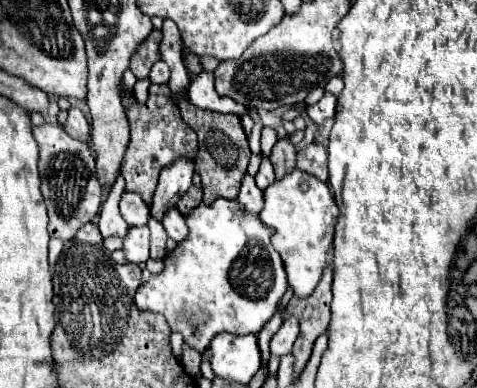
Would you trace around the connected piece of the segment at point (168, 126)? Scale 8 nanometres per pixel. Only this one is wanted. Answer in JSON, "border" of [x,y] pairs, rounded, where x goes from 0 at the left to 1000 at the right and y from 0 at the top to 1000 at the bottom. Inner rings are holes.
{"border":[[[317,219],[308,265],[283,260],[266,281],[266,302],[275,317],[275,369],[270,369],[266,394],[258,405],[254,451],[262,461],[262,492],[291,497],[300,508],[300,518],[312,528],[342,430],[363,425],[375,405],[392,405],[392,410],[409,415],[409,405],[413,405],[413,343],[379,307],[375,281],[358,260],[358,235],[350,219]],[[333,240],[346,245],[342,276],[325,271],[325,250],[333,250]]]}

